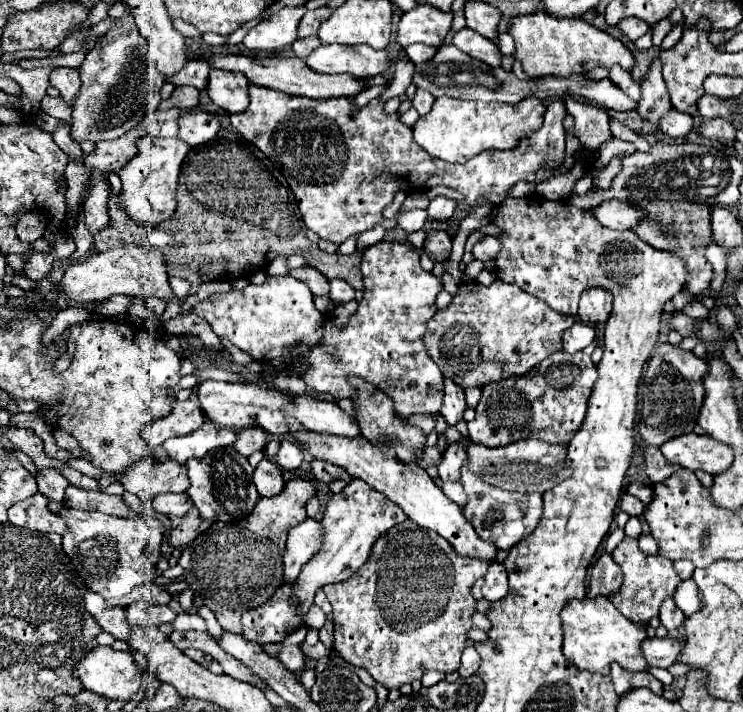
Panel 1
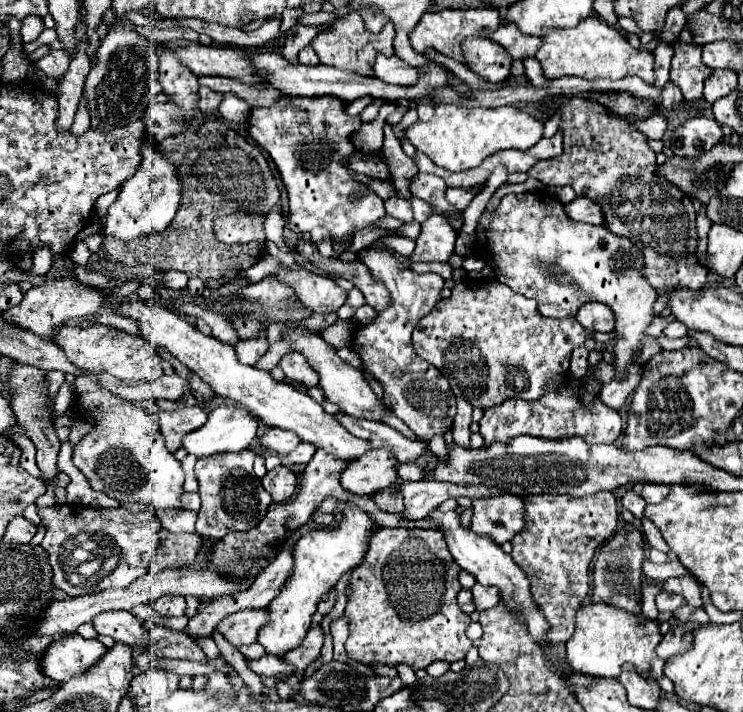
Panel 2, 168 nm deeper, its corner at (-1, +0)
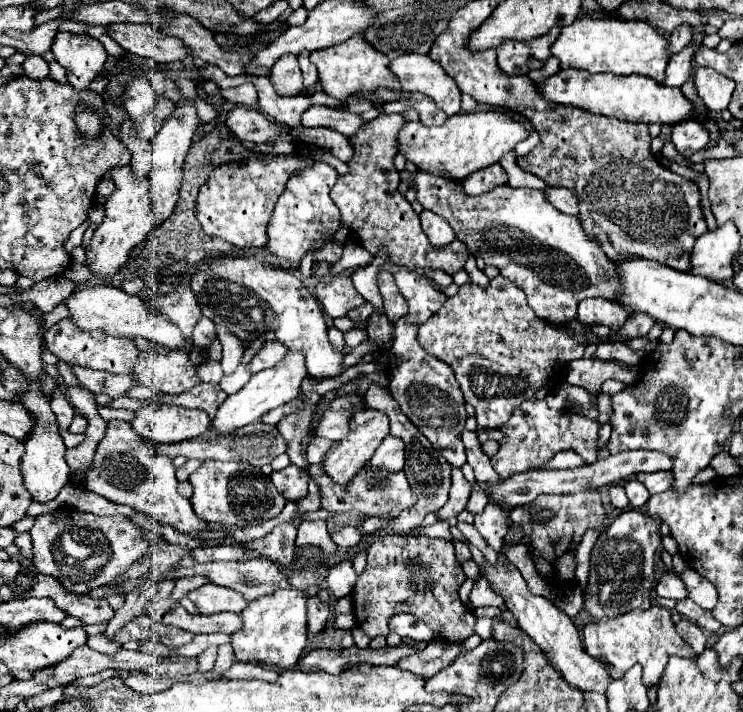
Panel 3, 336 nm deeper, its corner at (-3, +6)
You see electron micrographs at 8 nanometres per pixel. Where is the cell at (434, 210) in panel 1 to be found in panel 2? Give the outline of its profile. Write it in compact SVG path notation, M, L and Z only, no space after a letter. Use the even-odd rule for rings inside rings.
M479 186L471 188L471 190L461 190L461 188L447 188L445 198L449 204L453 204L455 210L465 210L467 204L473 200L473 196L479 192Z

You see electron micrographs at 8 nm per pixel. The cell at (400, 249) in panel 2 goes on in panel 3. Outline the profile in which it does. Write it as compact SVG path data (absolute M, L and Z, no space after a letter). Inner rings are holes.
M347 244L343 250L343 258L331 266L331 274L337 276L345 268L357 268L357 266L367 266L373 258L369 256L367 250L361 250L359 244Z

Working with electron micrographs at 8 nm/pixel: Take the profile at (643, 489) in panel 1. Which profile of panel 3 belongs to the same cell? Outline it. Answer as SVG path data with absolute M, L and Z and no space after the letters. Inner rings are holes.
M651 472L651 474L637 474L637 480L649 490L649 494L659 494L671 488L673 474L671 472Z

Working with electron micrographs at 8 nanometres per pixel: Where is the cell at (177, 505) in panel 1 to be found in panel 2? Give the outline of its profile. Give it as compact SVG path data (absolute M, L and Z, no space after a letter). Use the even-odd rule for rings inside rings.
M185 492L185 494L181 494L181 508L197 512L199 506L201 506L201 500L199 500L199 494L197 492L191 492L191 494Z

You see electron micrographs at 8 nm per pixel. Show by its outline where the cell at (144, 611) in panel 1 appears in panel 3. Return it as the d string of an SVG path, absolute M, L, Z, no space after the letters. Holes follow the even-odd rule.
M185 576L185 578L179 578L171 598L173 600L181 600L183 596L187 596L187 592L191 592L191 590L195 590L195 588L199 588L203 584L209 584L209 580L205 576Z

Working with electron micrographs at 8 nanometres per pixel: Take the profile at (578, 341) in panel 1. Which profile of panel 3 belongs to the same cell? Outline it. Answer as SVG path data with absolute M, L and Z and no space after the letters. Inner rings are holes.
M597 358L571 360L571 364L567 364L567 368L565 368L567 384L585 388L593 400L601 392L601 384L609 378L615 378L625 386L631 386L641 378L641 368L639 366L627 368L617 362L603 362Z

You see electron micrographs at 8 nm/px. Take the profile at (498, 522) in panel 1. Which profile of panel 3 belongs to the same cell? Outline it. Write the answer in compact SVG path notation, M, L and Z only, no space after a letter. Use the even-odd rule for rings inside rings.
M487 504L487 508L475 516L475 528L481 532L485 542L495 552L501 552L503 538L507 534L507 524L505 524L505 512L499 506Z

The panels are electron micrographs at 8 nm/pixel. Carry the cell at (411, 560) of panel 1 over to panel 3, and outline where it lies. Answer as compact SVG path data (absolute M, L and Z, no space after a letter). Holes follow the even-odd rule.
M379 534L377 540L367 548L367 566L363 574L357 578L357 584L353 588L353 602L355 602L355 616L357 626L369 634L371 638L383 634L389 634L389 618L399 612L415 614L419 620L423 620L431 630L441 630L441 634L449 642L463 642L473 634L475 616L465 608L465 604L459 600L459 586L465 582L465 574L461 564L455 558L455 548L451 542L441 538L429 538L429 536L413 536L413 534Z

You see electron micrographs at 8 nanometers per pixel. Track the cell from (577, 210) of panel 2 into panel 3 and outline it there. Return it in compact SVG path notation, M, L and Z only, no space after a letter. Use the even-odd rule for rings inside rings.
M545 188L543 194L559 212L577 216L579 202L575 200L575 194L571 190L567 190L567 188Z

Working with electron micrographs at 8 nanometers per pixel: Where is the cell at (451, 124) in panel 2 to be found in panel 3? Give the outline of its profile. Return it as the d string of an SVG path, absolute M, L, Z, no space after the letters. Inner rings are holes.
M473 112L449 116L443 126L425 126L421 122L409 122L399 130L399 152L417 166L421 172L443 176L453 182L463 182L469 174L487 168L513 146L527 138L527 128L507 112Z

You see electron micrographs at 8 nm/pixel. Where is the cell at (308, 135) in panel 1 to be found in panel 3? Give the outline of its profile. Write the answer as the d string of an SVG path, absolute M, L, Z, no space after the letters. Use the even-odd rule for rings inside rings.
M315 160L311 168L297 172L289 182L285 192L279 196L273 216L267 226L267 244L265 250L285 262L301 262L301 258L313 250L323 248L323 244L337 232L341 226L339 208L329 198L333 184L337 182L337 170L331 168L327 162Z

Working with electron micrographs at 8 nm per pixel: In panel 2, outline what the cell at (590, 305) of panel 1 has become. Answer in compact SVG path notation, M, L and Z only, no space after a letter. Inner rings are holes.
M601 302L583 304L575 318L581 322L581 326L585 326L591 332L613 332L615 326L613 310Z

